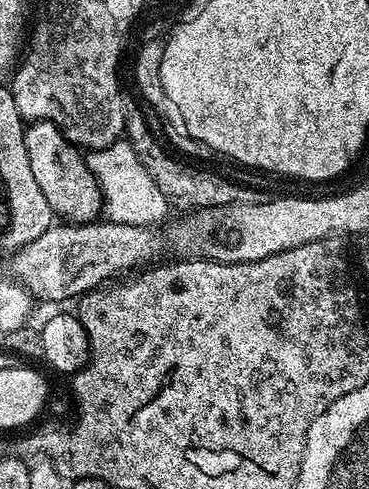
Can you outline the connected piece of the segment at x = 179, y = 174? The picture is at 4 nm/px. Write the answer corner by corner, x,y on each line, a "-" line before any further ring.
125,94
122,98
122,111
124,113
124,135
131,147
137,153
137,158
141,160
142,166
153,182
160,189
161,194
165,196
168,205
175,211
179,212
198,212
207,210
209,207
225,207
231,205
247,205
249,203
267,203
270,193
253,188
245,188
237,184
233,184
225,177
195,168
193,164
184,162
183,164
176,155
169,155
168,152
161,146
162,141
151,132
151,128
145,118
146,111
141,110
142,105
136,97
131,98
131,95

